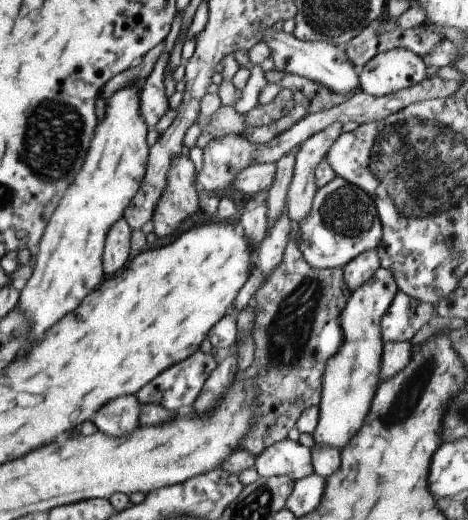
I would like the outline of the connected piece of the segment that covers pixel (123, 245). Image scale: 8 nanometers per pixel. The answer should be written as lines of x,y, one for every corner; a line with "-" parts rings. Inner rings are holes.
123,217
119,218
109,229
102,256
103,270
107,274
119,272
127,264
131,253
130,238
132,231

